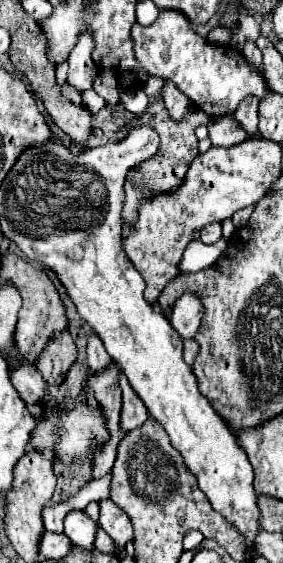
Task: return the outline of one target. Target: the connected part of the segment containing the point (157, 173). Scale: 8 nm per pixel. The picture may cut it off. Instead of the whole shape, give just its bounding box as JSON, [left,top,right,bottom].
[122,100,208,224]

